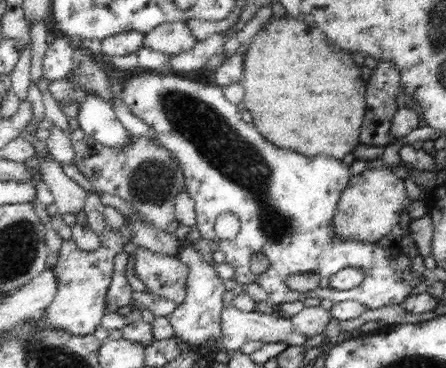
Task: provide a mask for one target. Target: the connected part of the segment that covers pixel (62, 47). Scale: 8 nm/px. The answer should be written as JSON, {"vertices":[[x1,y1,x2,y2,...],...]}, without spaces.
{"vertices":[[64,36,56,37,43,58,44,77,49,83,65,79,71,73,73,67,73,40]]}

